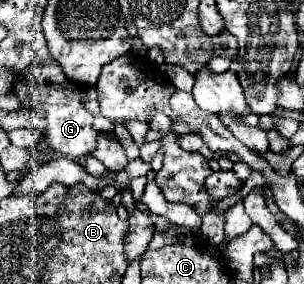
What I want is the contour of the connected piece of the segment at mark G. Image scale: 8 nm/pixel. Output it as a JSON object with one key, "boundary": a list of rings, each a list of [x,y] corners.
{"boundary":[[[66,85],[66,87],[46,86],[41,97],[41,105],[39,105],[40,113],[44,113],[44,119],[48,123],[46,139],[48,139],[50,149],[56,153],[62,153],[68,159],[78,159],[78,157],[90,155],[96,147],[96,137],[98,137],[98,131],[92,129],[94,117],[82,107],[80,93],[82,93],[82,89],[74,87],[74,85]]]}

